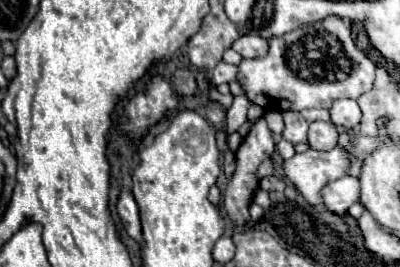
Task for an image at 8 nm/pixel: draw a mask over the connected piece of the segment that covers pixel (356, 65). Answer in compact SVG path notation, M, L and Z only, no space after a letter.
M329 16L269 40L265 58L241 60L237 82L247 98L263 110L303 110L329 108L337 98L359 98L373 86L375 62L359 50L351 38L351 28L343 18Z

